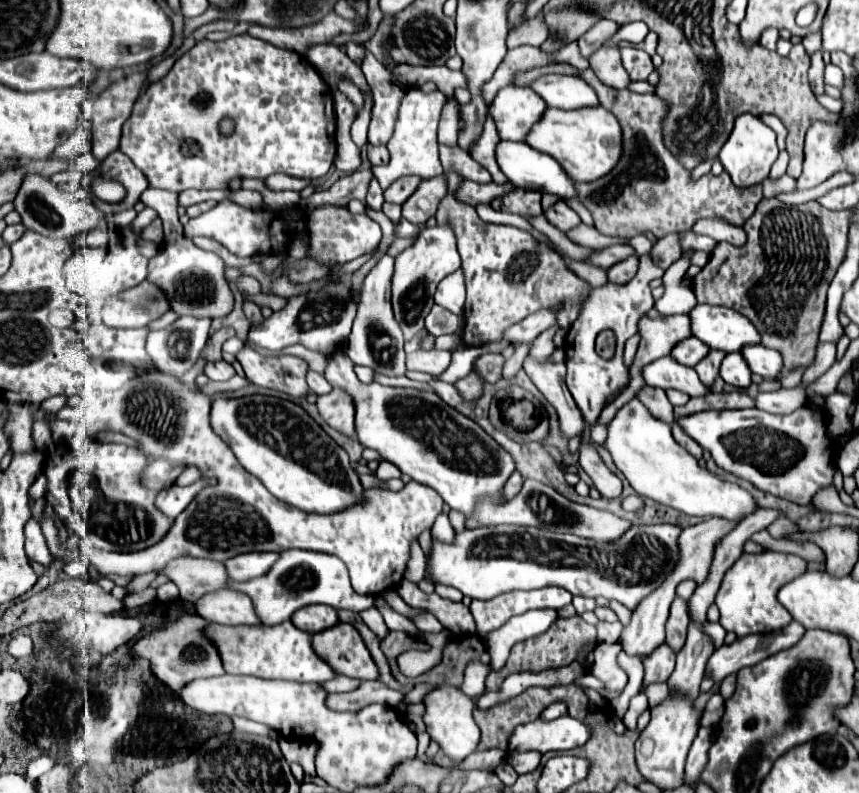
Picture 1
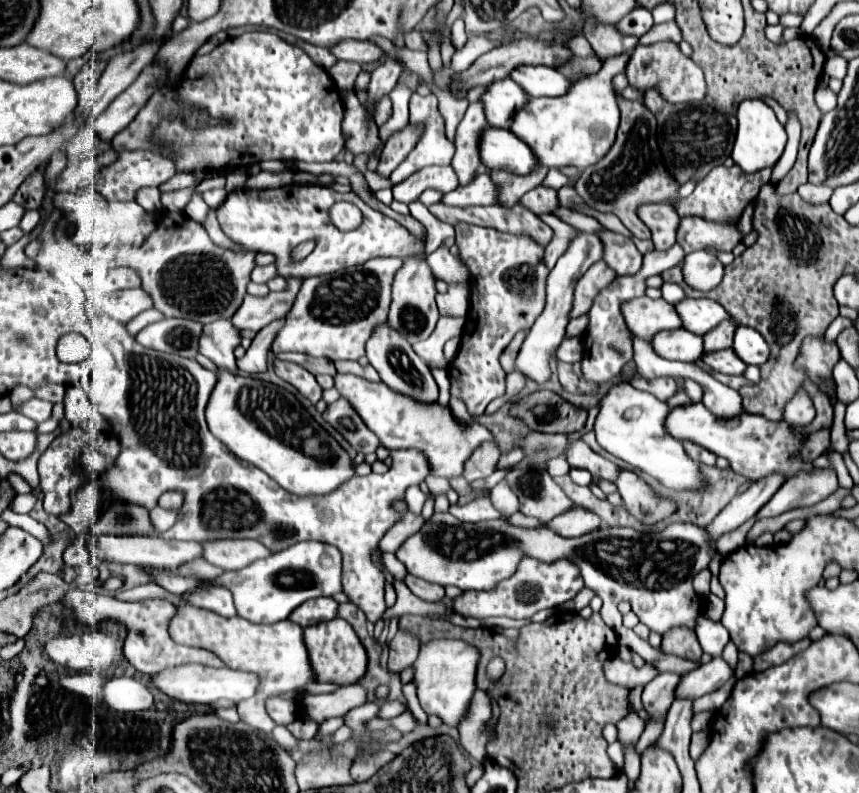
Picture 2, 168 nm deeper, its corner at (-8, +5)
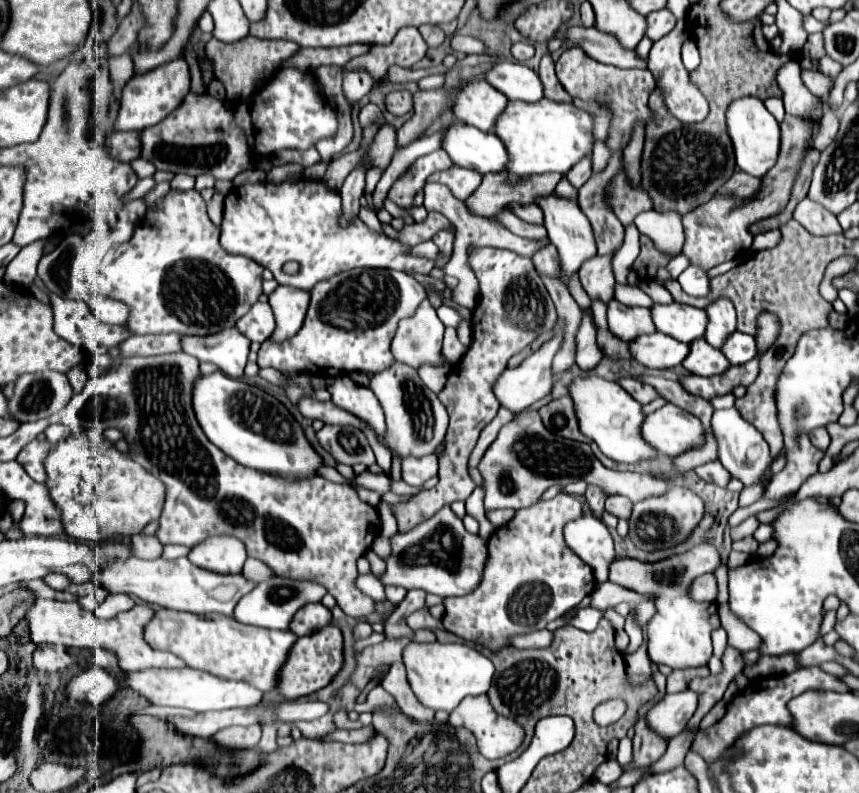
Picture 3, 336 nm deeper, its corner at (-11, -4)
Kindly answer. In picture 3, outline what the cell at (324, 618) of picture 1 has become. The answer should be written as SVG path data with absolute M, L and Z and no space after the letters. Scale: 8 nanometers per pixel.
M309 603L309 605L301 607L301 611L297 611L289 629L297 637L303 637L303 635L309 635L313 631L327 627L329 623L331 623L331 611L321 603Z

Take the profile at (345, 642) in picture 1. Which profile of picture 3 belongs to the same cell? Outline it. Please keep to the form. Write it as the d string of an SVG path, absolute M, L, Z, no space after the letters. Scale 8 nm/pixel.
M327 625L307 637L299 637L289 653L289 663L285 663L285 671L281 671L281 695L287 699L307 697L323 687L327 687L337 673L343 669L343 635L335 625Z

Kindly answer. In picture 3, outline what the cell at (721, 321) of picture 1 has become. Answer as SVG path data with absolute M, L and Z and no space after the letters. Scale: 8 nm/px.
M671 303L671 305L653 305L651 311L653 311L653 323L657 323L657 329L677 341L693 343L695 339L705 337L705 327L709 319L703 309Z

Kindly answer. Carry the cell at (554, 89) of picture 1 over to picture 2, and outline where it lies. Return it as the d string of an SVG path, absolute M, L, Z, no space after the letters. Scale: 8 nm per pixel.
M518 66L510 78L522 86L528 96L562 96L570 88L570 80L550 66Z

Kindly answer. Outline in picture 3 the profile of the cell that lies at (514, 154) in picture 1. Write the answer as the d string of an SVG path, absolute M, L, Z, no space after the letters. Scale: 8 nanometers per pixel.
M471 125L449 127L443 139L443 149L455 165L473 169L481 175L507 171L509 153L495 133L479 131Z

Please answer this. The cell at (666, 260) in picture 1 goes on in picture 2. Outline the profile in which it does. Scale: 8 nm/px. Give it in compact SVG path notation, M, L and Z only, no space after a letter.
M686 216L678 228L678 244L686 254L694 250L712 248L716 252L730 252L744 234L738 230L736 222L710 222L698 216Z

